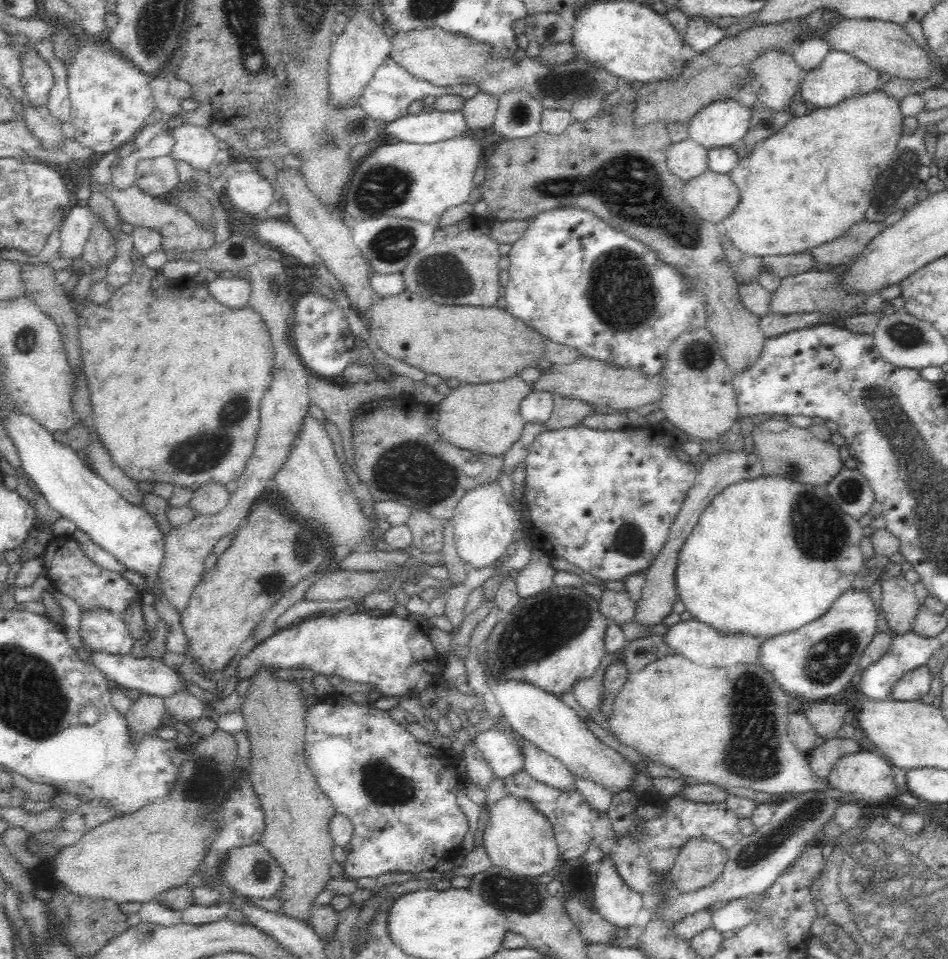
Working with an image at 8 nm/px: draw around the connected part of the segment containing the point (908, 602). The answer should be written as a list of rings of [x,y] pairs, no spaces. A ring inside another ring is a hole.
[[[904,575],[883,580],[881,585],[881,606],[890,628],[888,632],[901,635],[913,631],[914,619],[923,606],[915,595],[915,586]]]

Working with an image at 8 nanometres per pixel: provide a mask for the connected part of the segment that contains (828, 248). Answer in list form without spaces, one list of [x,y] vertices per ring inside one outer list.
[[[858,222],[843,236],[810,250],[811,256],[820,265],[846,264],[846,261],[862,256],[866,246],[885,228],[885,222]]]

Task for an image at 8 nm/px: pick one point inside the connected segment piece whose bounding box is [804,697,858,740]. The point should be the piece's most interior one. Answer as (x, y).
(826, 718)

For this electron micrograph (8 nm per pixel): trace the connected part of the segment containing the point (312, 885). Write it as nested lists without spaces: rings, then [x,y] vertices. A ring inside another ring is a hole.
[[[266,668],[258,670],[250,678],[254,683],[250,683],[246,702],[240,709],[246,719],[245,731],[252,742],[250,765],[247,768],[249,778],[264,813],[264,832],[258,842],[274,856],[284,871],[283,890],[274,892],[272,896],[281,902],[276,913],[294,917],[302,923],[311,925],[310,918],[318,907],[315,903],[316,898],[327,889],[327,882],[333,879],[330,876],[330,864],[334,861],[332,849],[335,844],[329,833],[329,822],[337,812],[330,798],[317,786],[315,776],[306,765],[303,742],[307,712],[306,704],[300,700],[300,686],[288,680],[278,680],[274,672]]]

